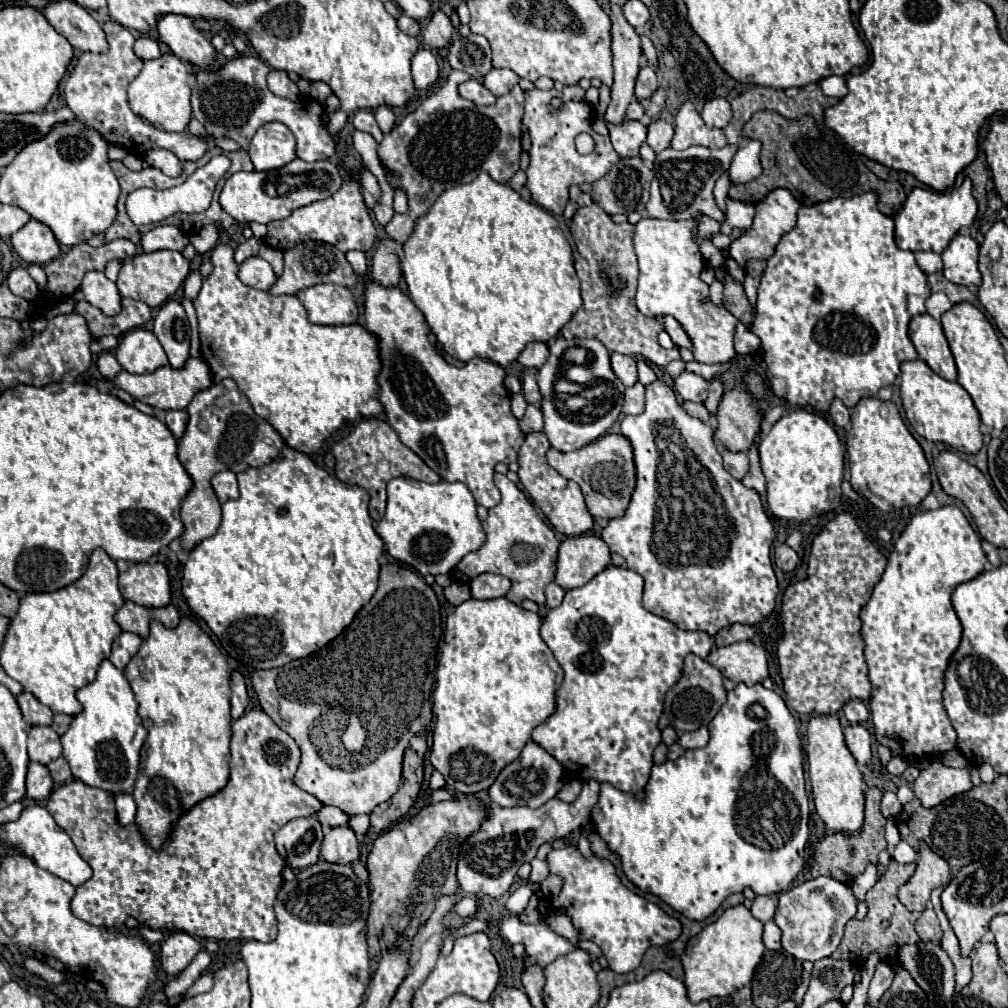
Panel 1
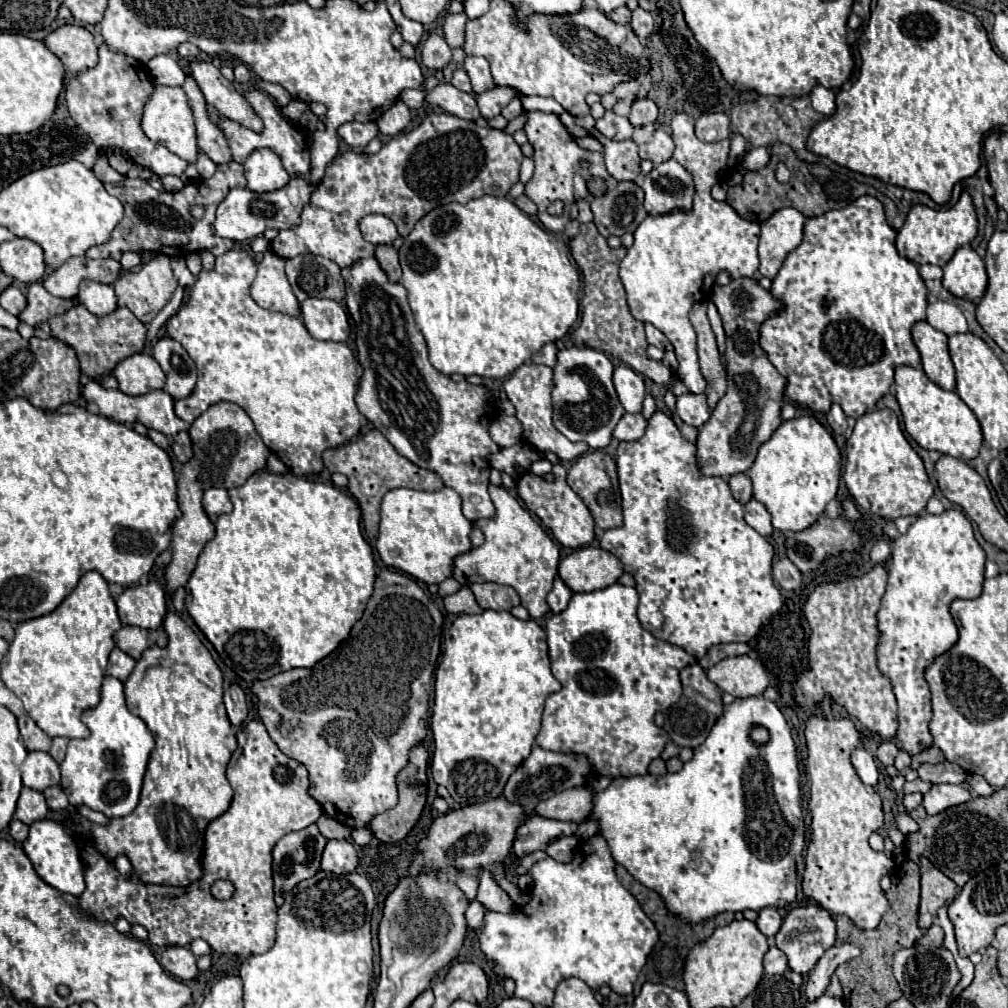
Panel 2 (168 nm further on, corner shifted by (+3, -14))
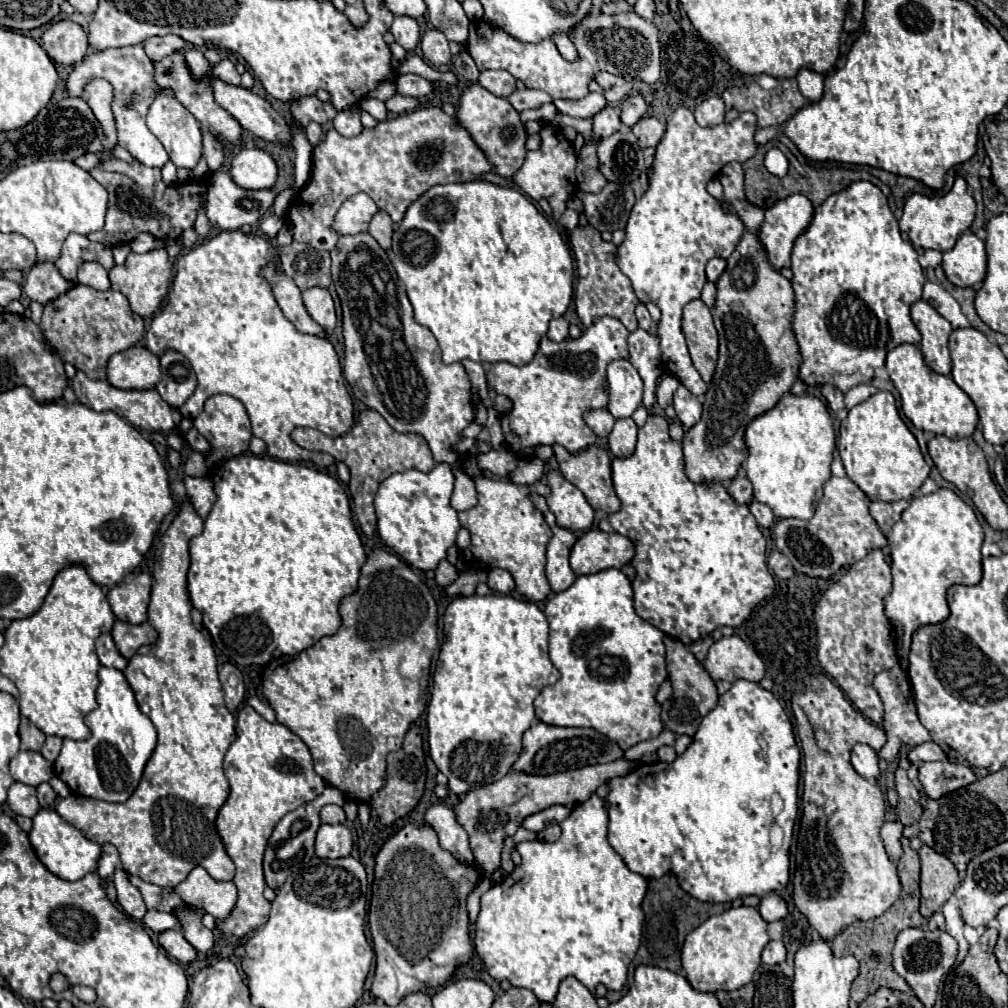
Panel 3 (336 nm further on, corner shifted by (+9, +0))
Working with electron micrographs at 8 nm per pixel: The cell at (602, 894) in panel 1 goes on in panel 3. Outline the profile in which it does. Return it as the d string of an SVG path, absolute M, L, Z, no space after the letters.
M592 794L584 804L576 806L570 816L560 824L562 828L562 836L558 842L522 842L518 844L518 852L522 856L522 864L516 866L504 882L492 886L480 900L480 914L476 920L476 932L474 932L474 948L478 952L478 956L484 960L488 974L494 980L510 980L512 986L520 986L520 988L528 988L536 994L536 998L540 1002L554 1002L556 998L556 990L560 980L564 980L566 976L576 976L590 992L594 992L596 984L604 984L608 990L622 990L622 986L626 984L626 970L628 964L634 960L636 950L640 946L640 938L642 938L642 924L644 924L644 912L642 912L642 898L646 894L646 878L640 874L634 874L626 868L626 864L622 862L622 858L614 852L614 848L608 844L606 840L606 832L608 832L608 812L602 806L602 800Z

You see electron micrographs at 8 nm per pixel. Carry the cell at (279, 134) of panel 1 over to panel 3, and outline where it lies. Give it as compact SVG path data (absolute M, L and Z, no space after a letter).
M242 148L230 168L232 180L246 190L272 188L278 178L278 168L274 158L262 148Z

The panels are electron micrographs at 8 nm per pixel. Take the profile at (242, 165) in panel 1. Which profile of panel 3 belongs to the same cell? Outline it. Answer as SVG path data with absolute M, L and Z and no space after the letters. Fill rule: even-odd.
M94 168L90 170L90 174L108 190L110 200L108 200L106 226L100 232L92 232L88 238L104 246L110 246L110 248L120 242L132 242L142 232L148 232L154 238L164 240L164 242L178 240L184 230L194 228L198 208L206 206L206 184L202 180L188 182L188 184L176 184L172 188L168 186L164 190L164 198L156 198L154 188L144 188L124 174L106 172L102 168ZM198 192L200 192L200 198L198 198Z

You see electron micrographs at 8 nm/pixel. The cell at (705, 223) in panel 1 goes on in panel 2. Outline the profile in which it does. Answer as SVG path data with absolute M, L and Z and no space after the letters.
M676 114L672 118L672 140L676 144L672 158L678 164L682 164L694 178L692 208L690 210L672 210L672 212L666 212L660 216L646 216L634 232L632 248L628 250L626 258L620 262L620 280L626 288L628 306L630 306L632 316L640 322L652 322L672 342L678 364L680 364L676 370L676 378L682 380L692 394L702 394L706 390L706 380L702 378L702 372L698 366L696 334L688 320L688 312L696 302L708 300L702 294L702 286L708 276L714 276L714 280L716 280L718 272L724 272L724 270L726 272L742 272L742 276L754 276L754 272L758 272L760 262L758 262L756 248L758 248L760 224L740 218L732 206L728 206L726 202L716 202L710 196L710 188L720 180L720 172L738 168L738 164L744 160L744 154L736 156L736 158L730 156L730 140L720 140L720 142L712 142L712 144L700 142L694 134L694 118L690 118L688 114Z

